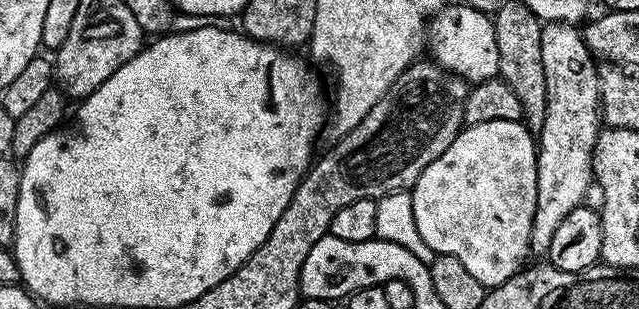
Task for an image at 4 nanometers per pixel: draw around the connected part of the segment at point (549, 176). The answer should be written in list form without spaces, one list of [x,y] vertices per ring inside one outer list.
[[[548,23],[540,33],[540,57],[544,60],[546,78],[546,112],[544,125],[536,133],[538,149],[538,176],[536,177],[536,211],[530,234],[531,252],[545,256],[550,250],[552,233],[556,233],[560,221],[572,213],[572,209],[583,206],[582,198],[594,178],[594,146],[600,130],[600,100],[598,80],[600,67],[595,56],[590,54],[582,41],[581,30],[572,23]]]

